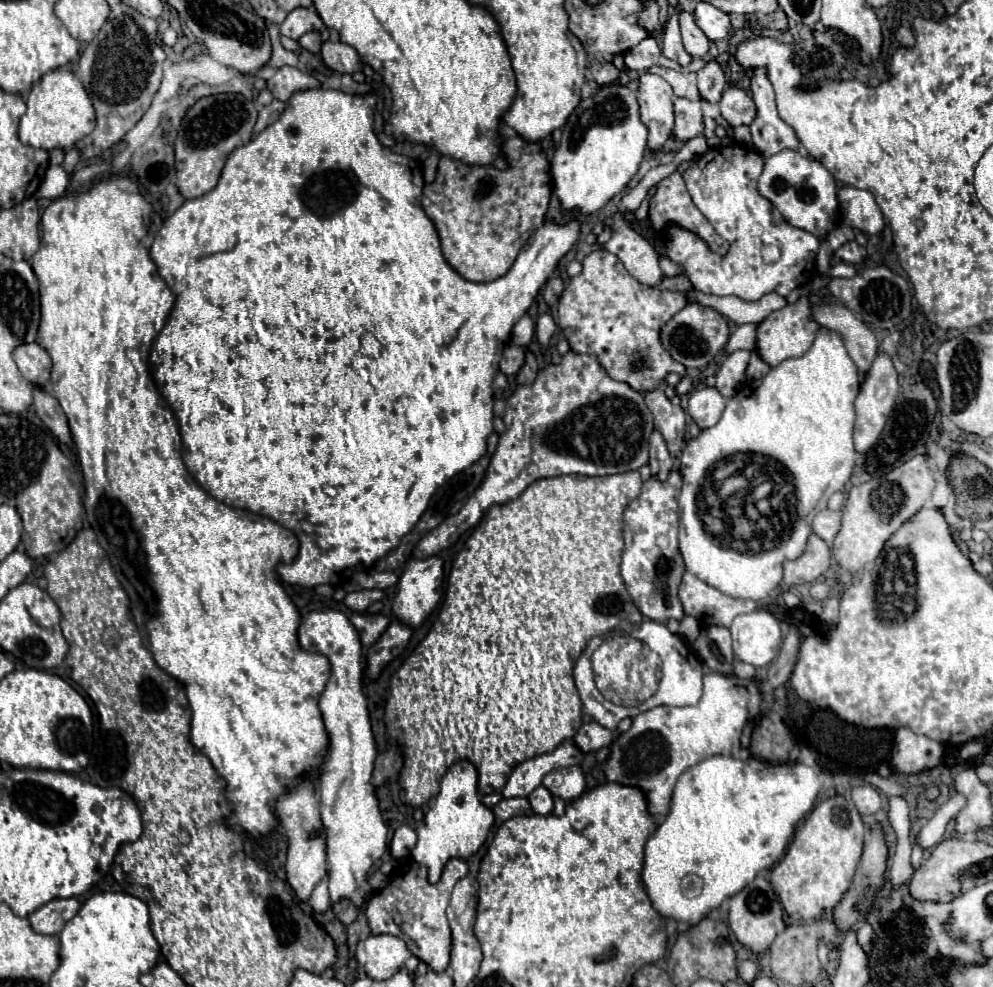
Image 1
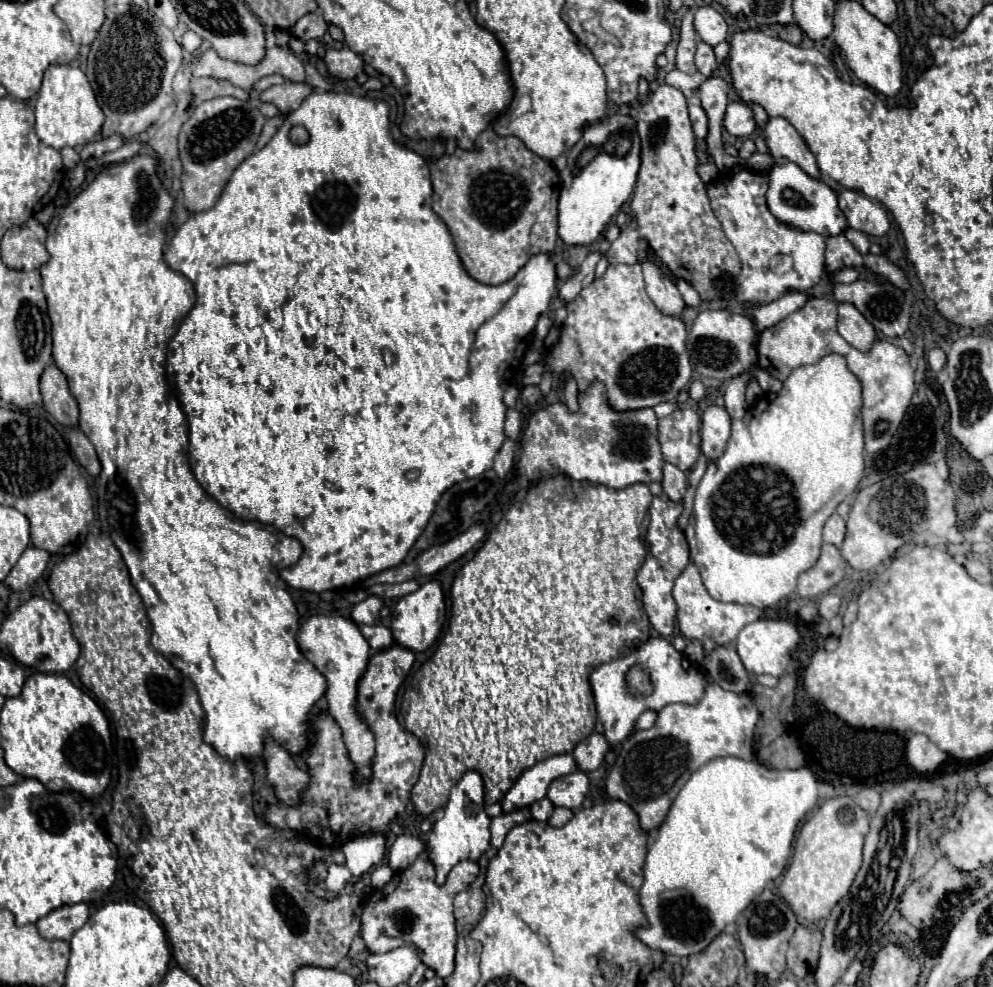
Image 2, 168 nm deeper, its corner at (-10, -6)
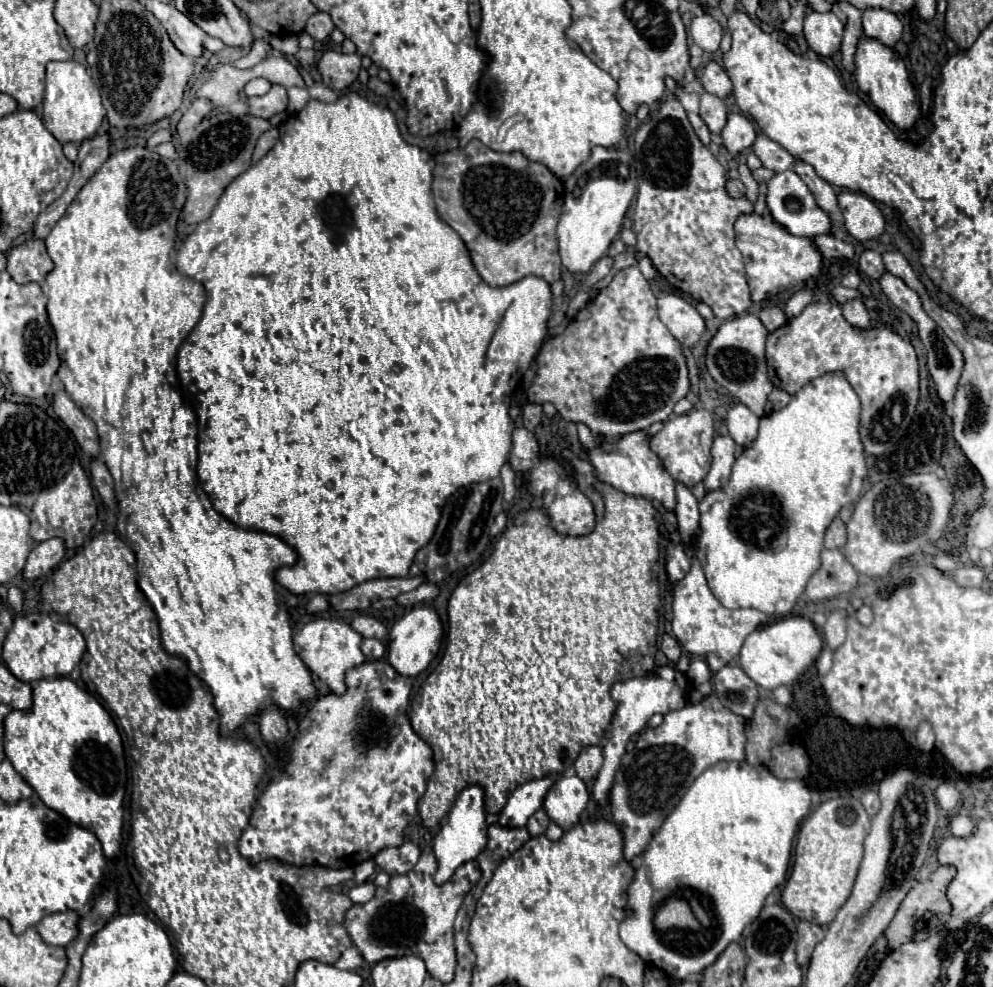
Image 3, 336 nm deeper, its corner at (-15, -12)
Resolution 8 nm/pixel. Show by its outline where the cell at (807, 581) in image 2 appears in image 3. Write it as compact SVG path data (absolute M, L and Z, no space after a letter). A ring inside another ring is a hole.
M823 550L821 568L811 576L805 588L809 600L827 600L857 586L857 570L847 562L841 550Z

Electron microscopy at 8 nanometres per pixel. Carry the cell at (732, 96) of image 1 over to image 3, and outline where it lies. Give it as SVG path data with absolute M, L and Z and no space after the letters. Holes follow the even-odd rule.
M735 112L735 114L729 114L727 126L723 128L721 138L723 138L723 144L729 152L739 154L739 152L753 146L755 138L757 138L757 132L755 132L753 122L745 114Z

